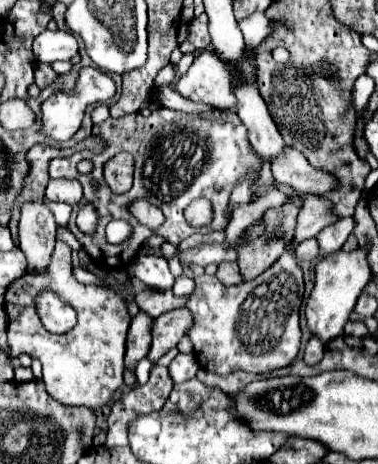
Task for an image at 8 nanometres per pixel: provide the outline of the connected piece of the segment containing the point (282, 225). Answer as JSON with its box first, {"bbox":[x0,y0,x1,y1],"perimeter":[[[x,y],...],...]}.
{"bbox":[237,195,301,281],"perimeter":[[[291,195],[285,205],[265,211],[265,233],[257,237],[257,241],[245,241],[245,245],[237,249],[237,263],[245,281],[255,279],[265,269],[269,269],[277,257],[281,257],[285,247],[295,237],[299,209],[301,199]]]}

